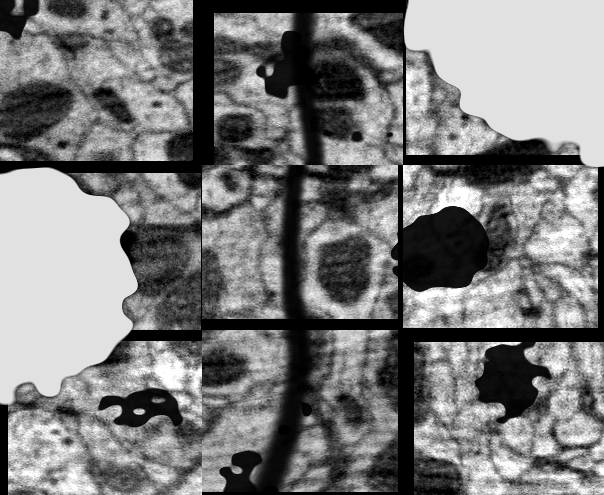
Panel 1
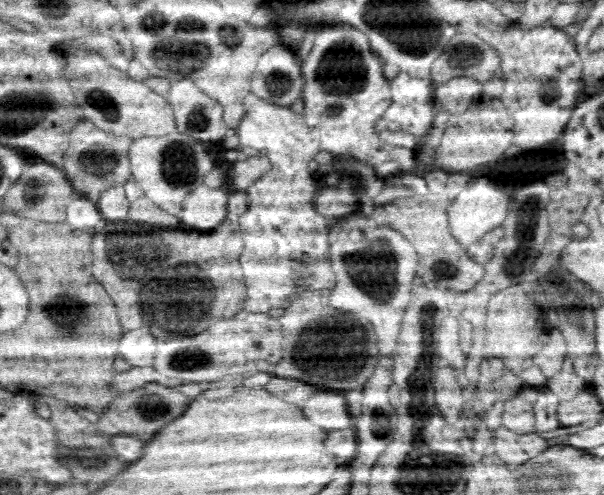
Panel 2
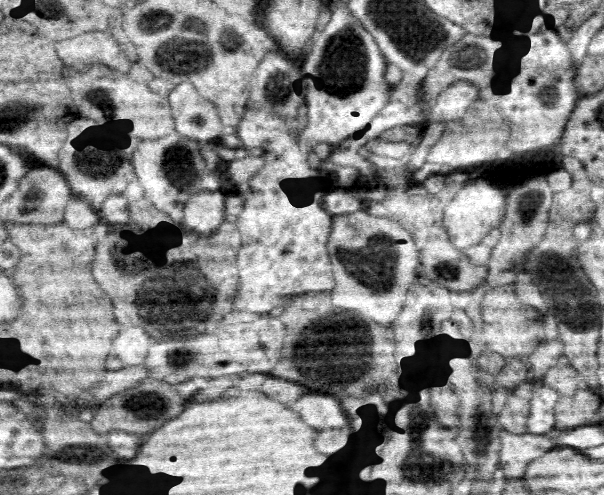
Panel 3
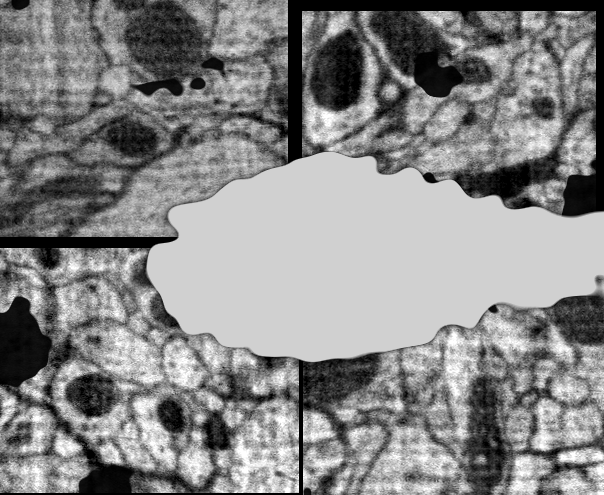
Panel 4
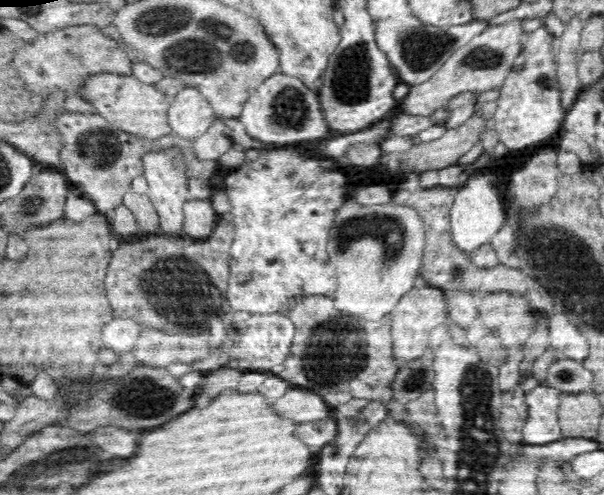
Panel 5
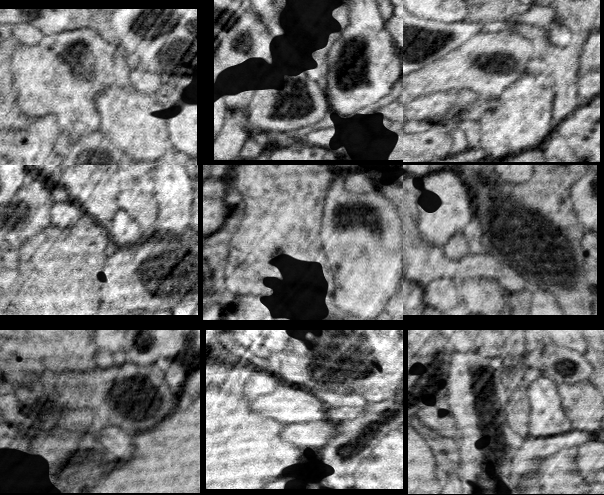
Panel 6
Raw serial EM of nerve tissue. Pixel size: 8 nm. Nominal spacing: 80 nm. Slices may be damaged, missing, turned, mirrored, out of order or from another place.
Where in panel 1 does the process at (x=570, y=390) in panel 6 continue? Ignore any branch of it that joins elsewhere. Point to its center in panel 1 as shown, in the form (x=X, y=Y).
(x=583, y=430)

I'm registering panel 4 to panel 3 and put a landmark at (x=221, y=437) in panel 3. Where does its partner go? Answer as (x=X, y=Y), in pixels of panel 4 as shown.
(x=213, y=174)

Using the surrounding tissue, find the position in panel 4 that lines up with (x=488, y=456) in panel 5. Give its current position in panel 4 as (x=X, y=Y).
(x=495, y=469)

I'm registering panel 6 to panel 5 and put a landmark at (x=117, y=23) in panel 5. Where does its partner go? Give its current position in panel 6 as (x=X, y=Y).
(x=115, y=27)

